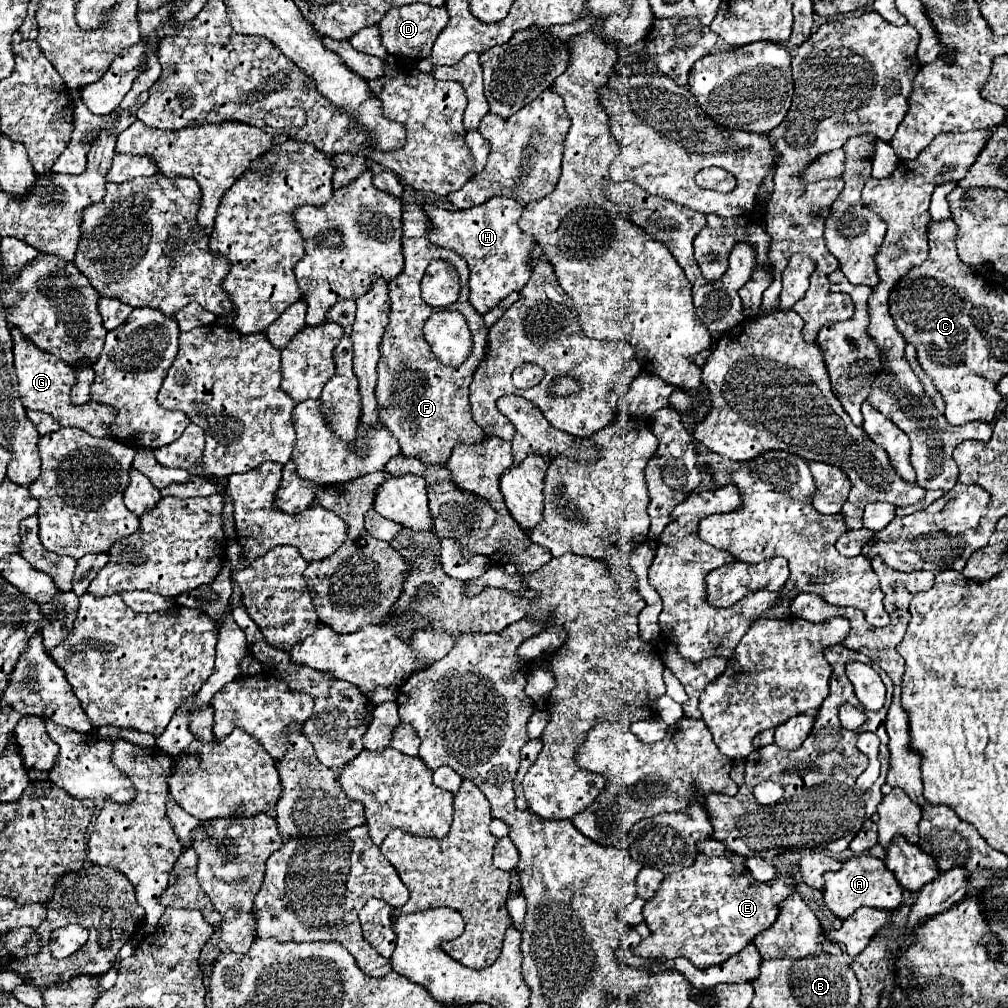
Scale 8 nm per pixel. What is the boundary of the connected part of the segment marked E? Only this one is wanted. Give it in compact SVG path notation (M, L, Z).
M698 853L696 861L690 867L666 875L654 897L646 901L642 913L650 929L650 937L644 939L634 949L634 953L642 957L658 957L658 959L686 957L698 969L706 969L716 963L722 963L730 955L744 949L748 941L752 941L758 933L772 927L772 923L780 915L780 903L786 897L790 897L796 891L796 887L798 883L788 873L778 875L768 883L762 883L756 881L744 865L732 865L726 857L706 857Z

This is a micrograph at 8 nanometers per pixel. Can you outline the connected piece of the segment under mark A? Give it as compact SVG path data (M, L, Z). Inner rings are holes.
M860 855L844 861L840 871L824 873L824 881L824 903L838 919L846 919L862 905L888 911L896 909L902 903L902 889L898 887L896 877L886 869L882 859L872 855Z

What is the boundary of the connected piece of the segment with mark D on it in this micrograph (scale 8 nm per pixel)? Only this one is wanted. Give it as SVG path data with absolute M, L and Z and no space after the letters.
M410 5L410 7L396 7L384 15L384 19L378 23L380 37L386 47L386 51L394 57L406 57L412 61L418 59L430 59L432 45L440 31L448 25L448 13L444 7L432 7L432 5Z

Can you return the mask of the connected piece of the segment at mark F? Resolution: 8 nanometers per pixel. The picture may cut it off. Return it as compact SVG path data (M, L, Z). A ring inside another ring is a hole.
M410 203L410 205L404 205L402 211L404 211L402 215L404 269L400 275L396 275L388 283L388 295L390 295L392 305L390 305L390 321L386 325L386 331L380 343L376 403L378 403L380 423L384 423L390 429L390 433L398 439L402 455L418 457L418 459L424 459L426 463L440 463L450 457L458 441L474 443L474 441L480 441L484 435L482 427L472 419L468 387L472 383L472 375L476 367L484 359L488 329L486 329L482 315L468 301L468 265L464 263L464 259L456 255L454 251L440 249L428 241L426 237L428 219L420 205ZM432 259L448 261L460 277L460 297L456 303L448 305L446 309L452 309L464 315L472 331L474 349L472 349L470 359L458 367L448 367L440 363L422 335L424 321L430 317L434 309L422 301L420 281Z

